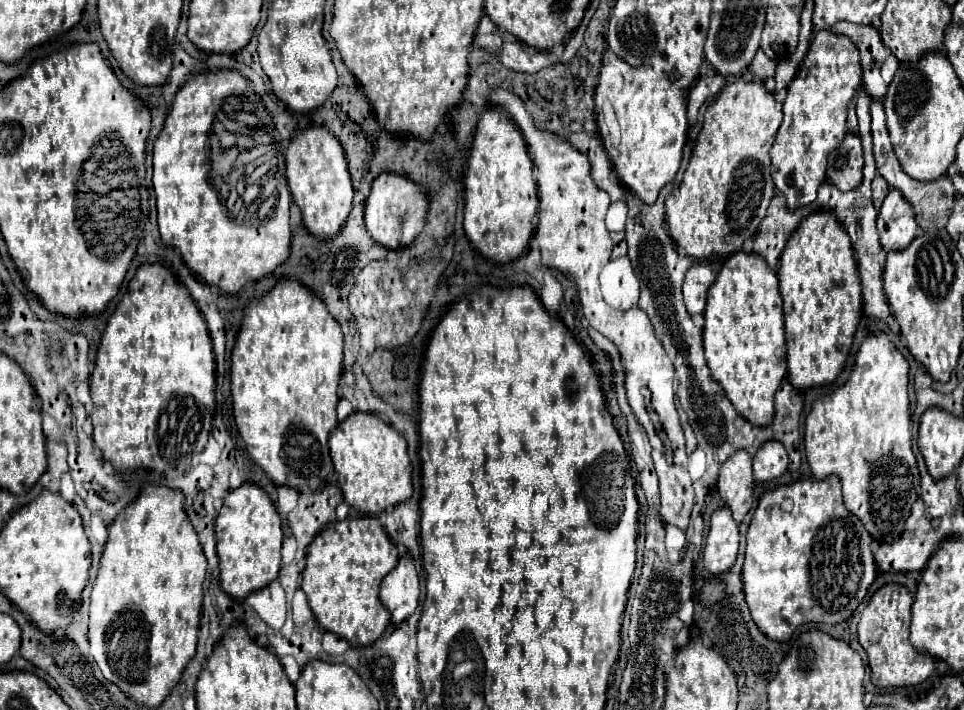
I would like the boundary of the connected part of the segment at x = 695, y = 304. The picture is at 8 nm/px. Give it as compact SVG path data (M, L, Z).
M693 264L687 270L685 282L683 282L683 300L691 316L701 314L705 310L705 296L713 280L715 280L715 274L705 264Z

